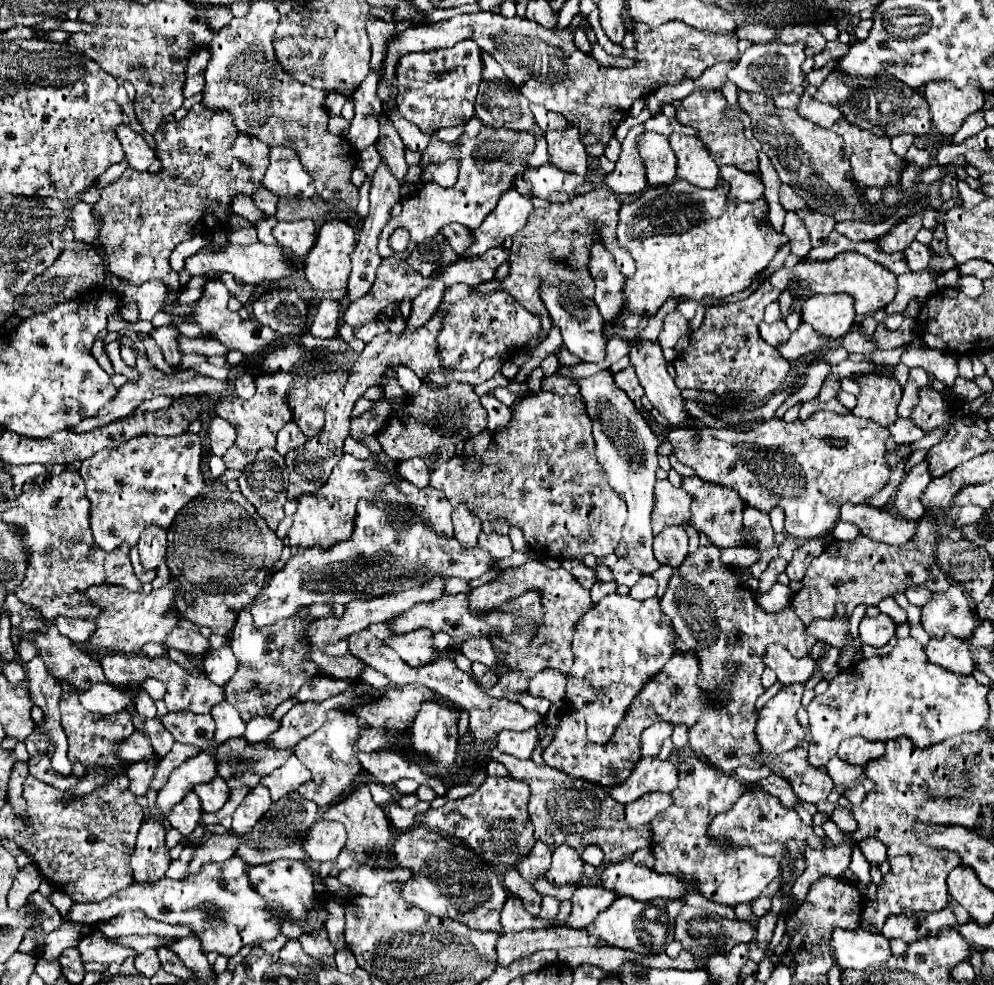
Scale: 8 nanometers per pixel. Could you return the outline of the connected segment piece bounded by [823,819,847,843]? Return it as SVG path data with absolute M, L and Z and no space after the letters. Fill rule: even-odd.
M829 819L825 825L823 825L823 829L825 829L827 837L829 837L833 843L841 843L843 839L847 839L845 831L843 831L843 829L839 829L839 825L837 825L837 823L833 823L831 819Z

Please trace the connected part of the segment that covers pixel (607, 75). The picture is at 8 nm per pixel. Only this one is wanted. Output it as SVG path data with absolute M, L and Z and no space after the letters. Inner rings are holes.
M489 11L473 15L457 15L449 21L411 27L401 37L389 43L385 69L381 71L383 81L395 77L395 65L399 57L411 51L433 51L447 49L463 39L475 41L485 53L503 67L507 79L535 105L543 105L549 111L561 113L567 125L573 125L581 133L583 145L603 143L605 147L615 135L619 123L629 115L631 105L647 97L651 91L671 83L677 85L683 79L699 79L707 67L715 63L731 61L737 55L737 35L715 35L697 31L681 21L669 21L661 27L649 27L633 23L635 37L635 65L633 67L603 67L591 55L579 51L573 43L569 29L545 29L527 17L503 17Z

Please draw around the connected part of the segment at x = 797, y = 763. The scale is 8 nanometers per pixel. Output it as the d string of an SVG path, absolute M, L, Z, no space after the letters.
M795 747L779 757L769 757L763 765L767 765L773 773L787 779L795 791L795 795L807 803L817 803L827 799L829 791L835 787L827 769L813 767L807 761L807 749Z

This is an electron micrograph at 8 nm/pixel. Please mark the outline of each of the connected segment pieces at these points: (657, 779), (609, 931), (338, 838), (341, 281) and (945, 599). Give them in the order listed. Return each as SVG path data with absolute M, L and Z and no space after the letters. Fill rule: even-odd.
M643 757L637 761L627 781L605 791L615 801L627 805L645 793L653 793L653 791L671 793L677 787L677 783L679 783L677 767L671 761L663 761L659 757Z
M617 897L617 901L605 909L605 913L597 915L587 931L613 947L635 953L647 951L645 947L653 943L653 937L645 931L643 925L639 925L643 911L643 903L633 901L631 897Z
M319 819L303 837L303 849L313 861L331 861L337 859L345 847L345 827L337 821Z
M331 219L319 227L317 241L305 257L305 277L315 289L347 289L347 279L351 273L351 253L355 249L355 231L347 221Z
M951 585L945 593L933 595L933 601L921 611L921 625L931 637L953 633L955 637L971 637L977 627L969 597L961 585Z

